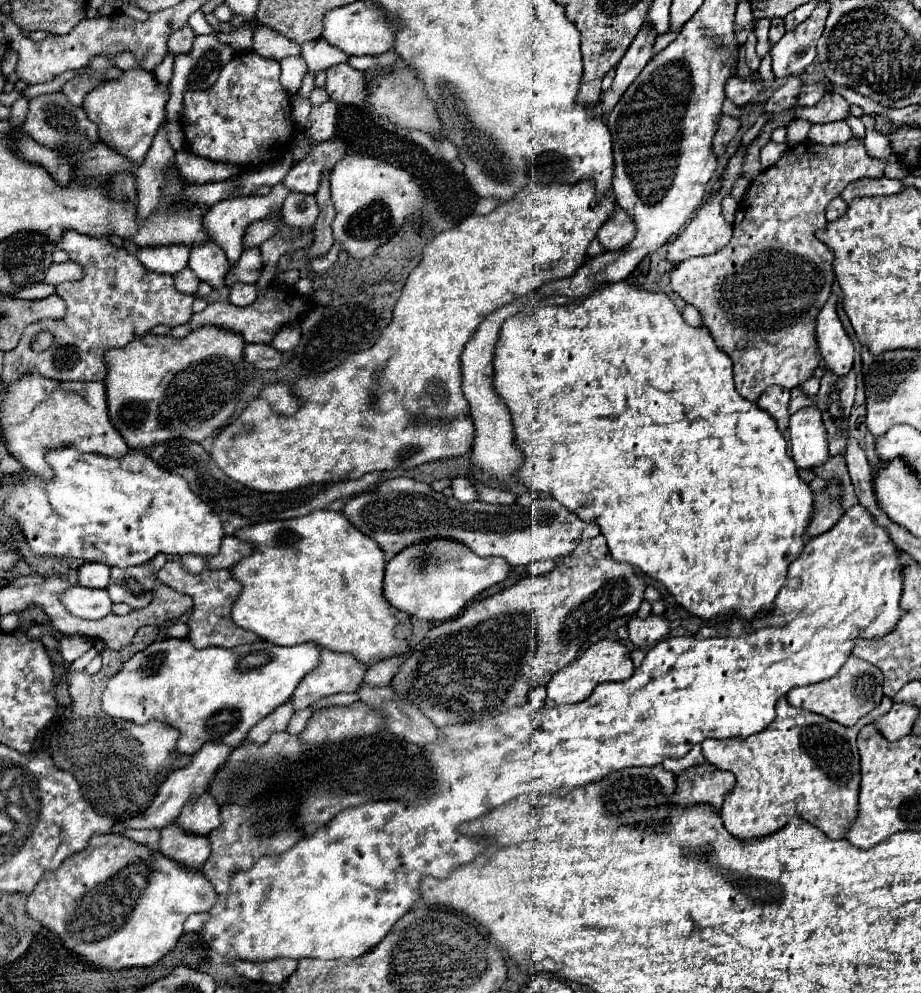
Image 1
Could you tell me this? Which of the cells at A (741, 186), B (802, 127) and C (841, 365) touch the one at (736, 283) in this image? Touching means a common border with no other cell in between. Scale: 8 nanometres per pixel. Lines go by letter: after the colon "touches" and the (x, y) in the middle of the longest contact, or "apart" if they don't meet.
A: touches (745, 193)
B: touches (797, 143)
C: touches (815, 326)

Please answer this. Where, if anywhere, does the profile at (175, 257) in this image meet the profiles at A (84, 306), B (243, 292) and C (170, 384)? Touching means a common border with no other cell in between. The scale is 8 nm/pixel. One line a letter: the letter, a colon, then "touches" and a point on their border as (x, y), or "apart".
A: touches (150, 270)
B: apart
C: apart

